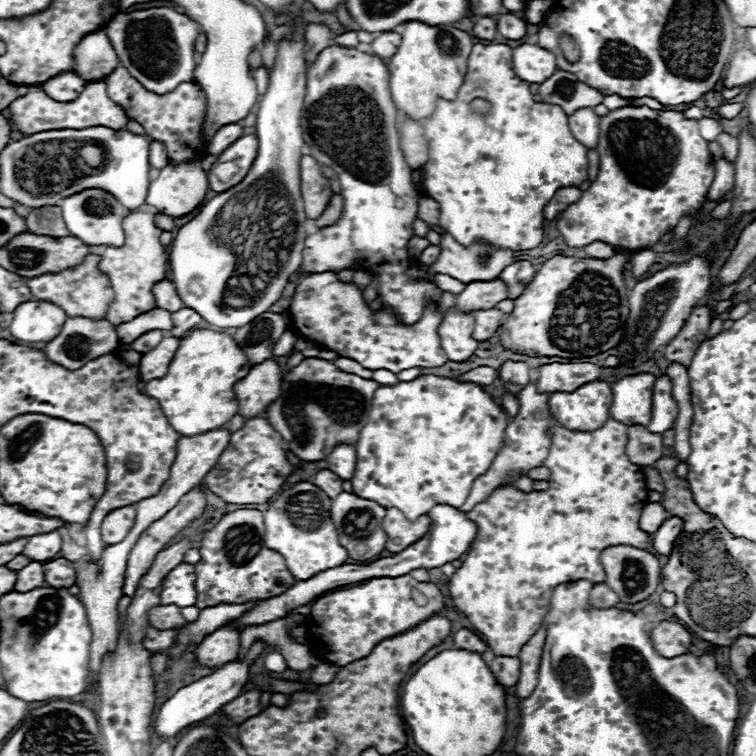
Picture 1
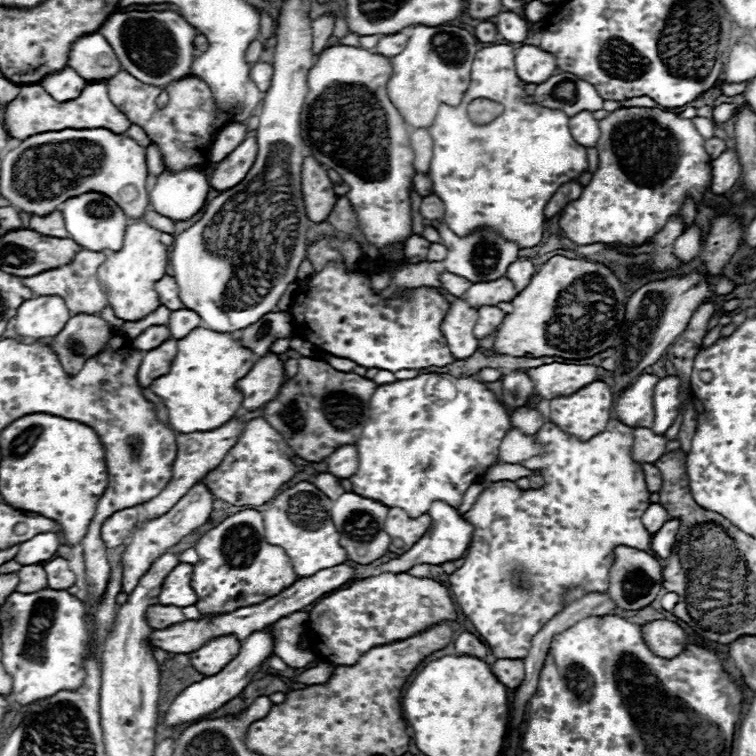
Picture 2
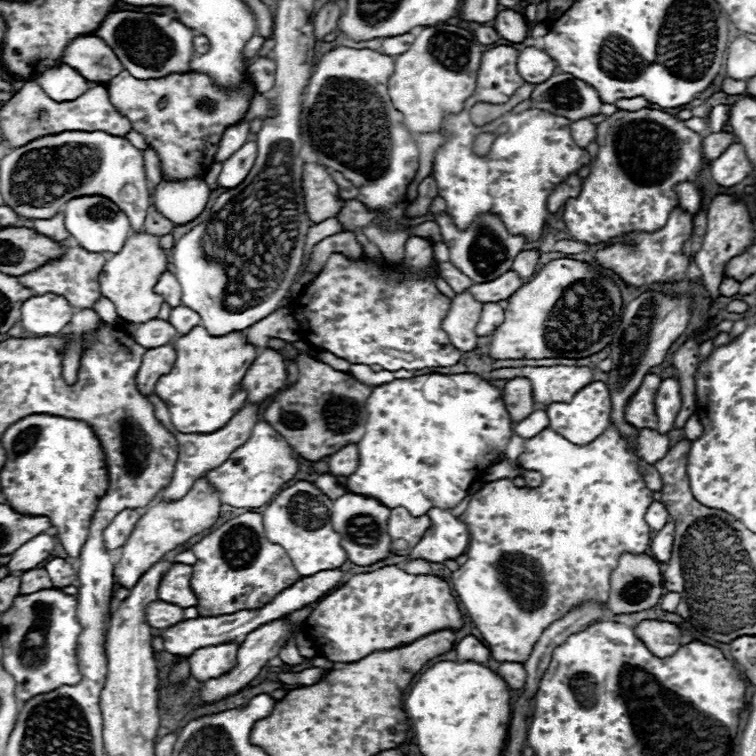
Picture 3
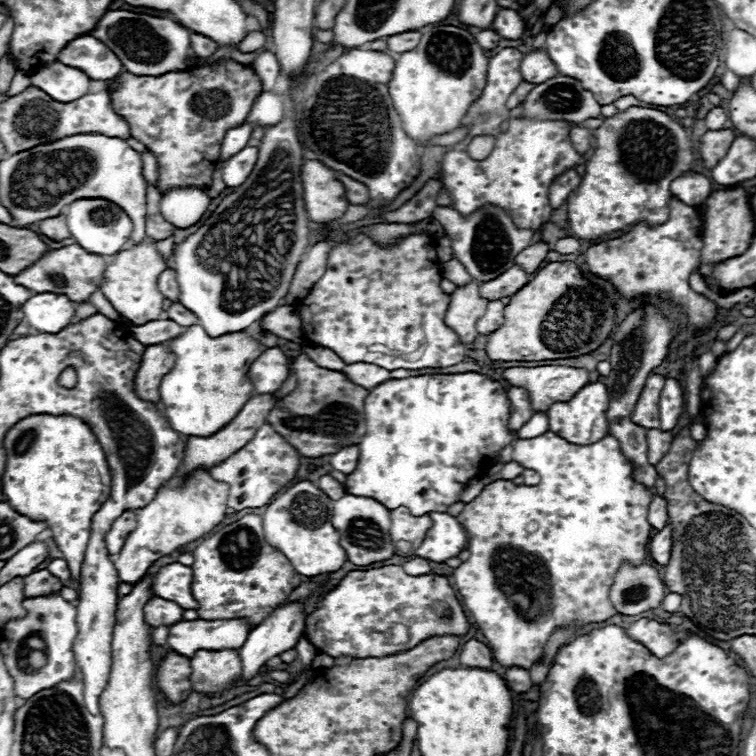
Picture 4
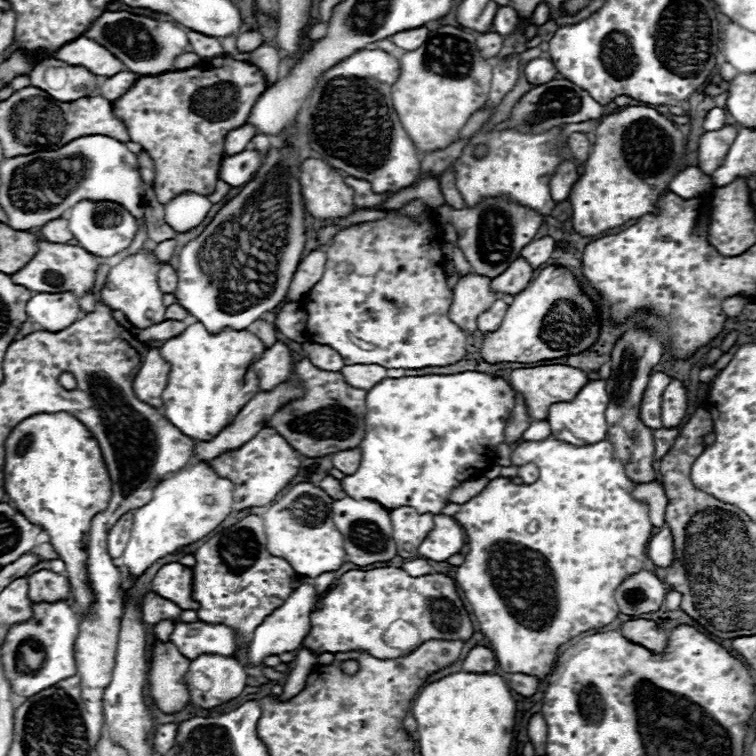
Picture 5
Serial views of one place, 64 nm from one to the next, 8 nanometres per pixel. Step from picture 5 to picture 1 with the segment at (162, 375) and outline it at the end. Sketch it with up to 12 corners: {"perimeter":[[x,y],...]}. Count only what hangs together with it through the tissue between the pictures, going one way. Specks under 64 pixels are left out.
{"perimeter":[[166,336],[144,352],[140,376],[146,382],[168,372],[180,338]]}

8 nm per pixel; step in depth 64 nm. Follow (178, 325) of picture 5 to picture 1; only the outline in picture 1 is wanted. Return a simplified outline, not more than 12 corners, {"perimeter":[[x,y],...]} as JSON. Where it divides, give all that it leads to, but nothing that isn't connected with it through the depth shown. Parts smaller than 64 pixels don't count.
{"perimeter":[[162,330],[142,334],[132,342],[136,352],[152,350],[164,338]]}

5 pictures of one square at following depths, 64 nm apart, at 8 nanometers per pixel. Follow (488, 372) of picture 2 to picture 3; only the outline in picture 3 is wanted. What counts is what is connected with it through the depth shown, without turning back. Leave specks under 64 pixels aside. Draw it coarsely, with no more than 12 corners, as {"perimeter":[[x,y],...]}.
{"perimeter":[[588,366],[492,370],[492,380],[524,376],[534,402],[568,402],[592,382]]}

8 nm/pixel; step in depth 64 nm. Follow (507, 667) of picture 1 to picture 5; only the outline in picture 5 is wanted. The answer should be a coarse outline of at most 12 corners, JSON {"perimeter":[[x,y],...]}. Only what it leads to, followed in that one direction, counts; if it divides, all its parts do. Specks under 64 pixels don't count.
{"perimeter":[[508,674],[510,690],[532,696],[538,678],[530,674]]}

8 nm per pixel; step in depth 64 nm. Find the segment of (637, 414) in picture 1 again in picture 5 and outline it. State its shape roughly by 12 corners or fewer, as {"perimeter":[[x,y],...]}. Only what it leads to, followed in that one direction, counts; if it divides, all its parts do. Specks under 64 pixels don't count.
{"perimeter":[[646,386],[640,420],[652,430],[662,428],[662,396]]}

